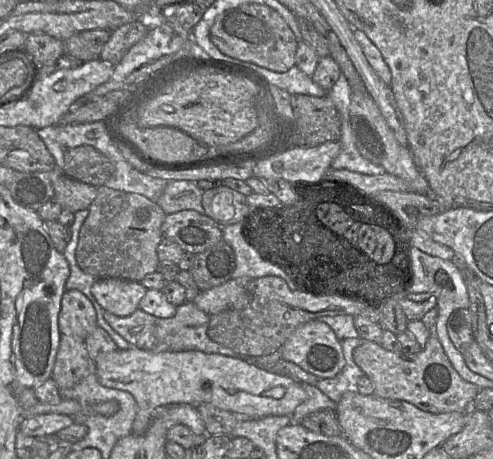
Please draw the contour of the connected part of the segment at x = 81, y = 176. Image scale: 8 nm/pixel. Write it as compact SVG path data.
M90 145L70 148L64 153L62 173L80 182L99 187L113 175L111 161Z

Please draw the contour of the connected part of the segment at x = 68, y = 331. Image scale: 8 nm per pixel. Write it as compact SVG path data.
M66 290L61 299L58 315L61 335L85 339L97 327L96 310L91 301L79 290Z

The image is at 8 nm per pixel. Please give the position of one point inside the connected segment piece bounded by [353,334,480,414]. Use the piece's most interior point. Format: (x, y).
(427, 380)

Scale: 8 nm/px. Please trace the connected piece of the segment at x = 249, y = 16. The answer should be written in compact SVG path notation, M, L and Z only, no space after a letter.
M248 3L219 14L210 29L212 43L225 55L275 72L287 72L295 65L298 42L286 21L272 8L263 4Z

